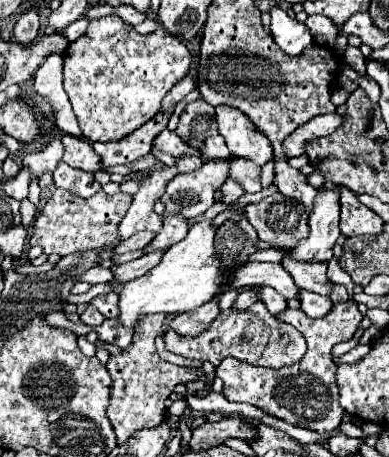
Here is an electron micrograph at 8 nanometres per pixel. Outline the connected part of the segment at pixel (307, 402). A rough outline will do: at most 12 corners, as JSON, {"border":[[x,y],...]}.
{"border":[[352,301],[322,319],[286,309],[306,355],[282,369],[226,357],[228,401],[322,435],[340,425],[330,349],[362,321]]}

